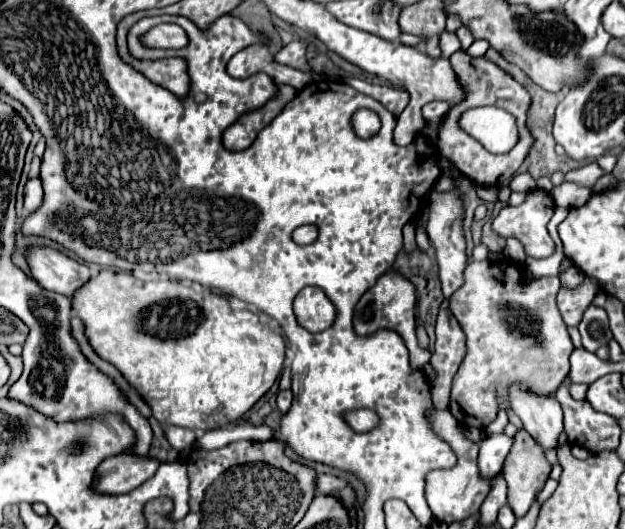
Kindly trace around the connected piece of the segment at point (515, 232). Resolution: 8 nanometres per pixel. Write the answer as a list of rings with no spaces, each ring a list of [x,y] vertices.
[[[534,189],[534,191],[528,191],[526,193],[526,199],[522,205],[518,207],[502,207],[500,213],[496,215],[496,219],[492,221],[492,231],[498,233],[500,237],[508,239],[508,237],[514,237],[518,239],[522,245],[524,245],[524,251],[528,257],[534,257],[534,259],[542,259],[546,255],[552,255],[556,251],[556,243],[552,241],[546,225],[548,221],[552,219],[554,215],[554,199],[548,191],[544,189]]]

